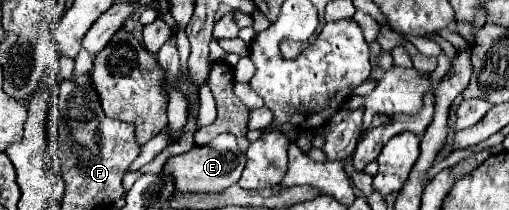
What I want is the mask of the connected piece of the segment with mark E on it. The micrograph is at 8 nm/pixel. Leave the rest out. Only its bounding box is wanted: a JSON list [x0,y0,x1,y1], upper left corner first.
[163,134,247,192]

